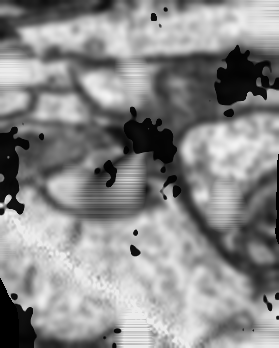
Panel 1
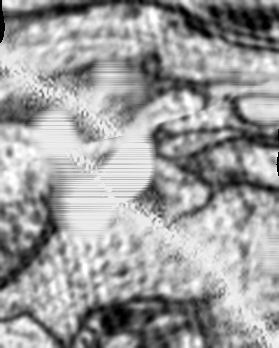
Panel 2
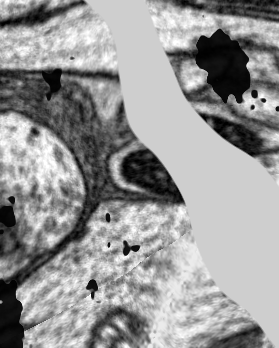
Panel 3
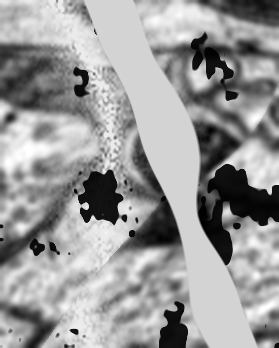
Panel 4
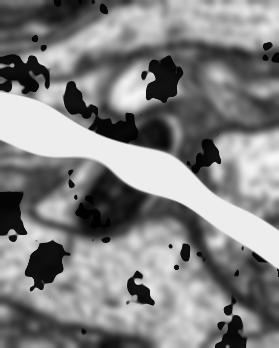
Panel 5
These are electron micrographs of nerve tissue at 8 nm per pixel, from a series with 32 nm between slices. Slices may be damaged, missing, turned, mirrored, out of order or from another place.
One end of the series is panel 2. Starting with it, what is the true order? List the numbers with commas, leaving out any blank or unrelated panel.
2, 5, 1, 3, 4

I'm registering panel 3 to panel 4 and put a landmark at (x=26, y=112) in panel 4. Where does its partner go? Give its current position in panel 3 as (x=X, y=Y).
(x=45, y=129)

